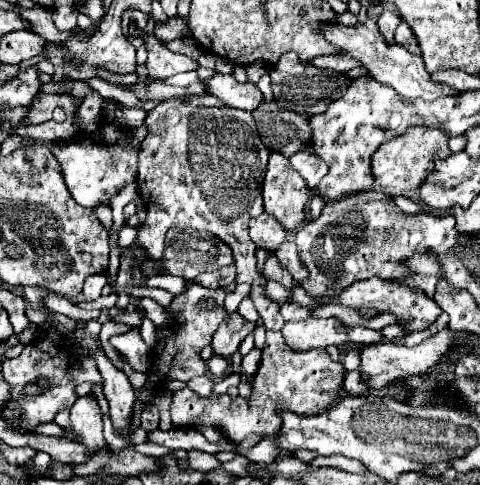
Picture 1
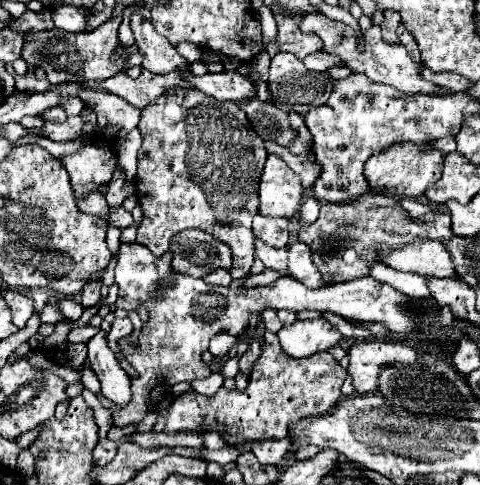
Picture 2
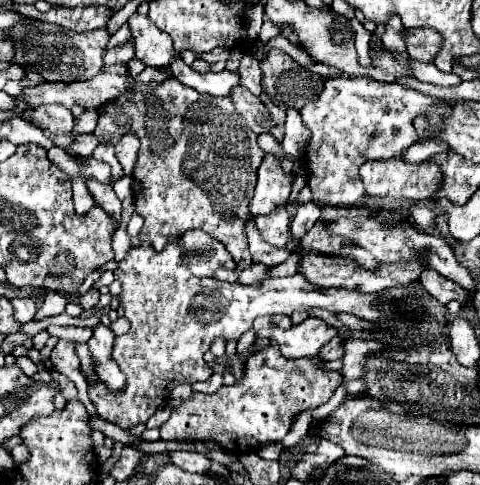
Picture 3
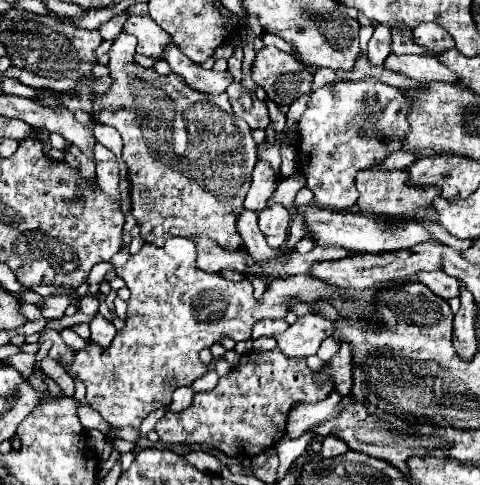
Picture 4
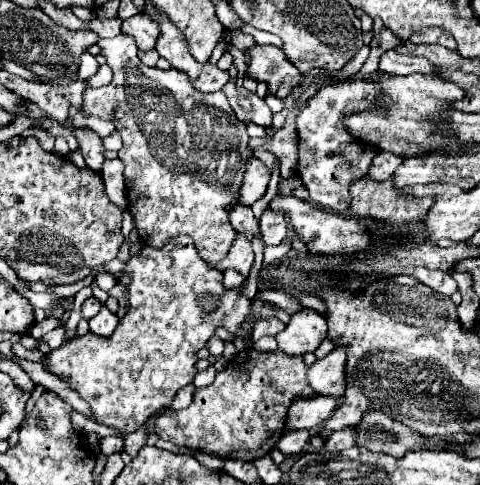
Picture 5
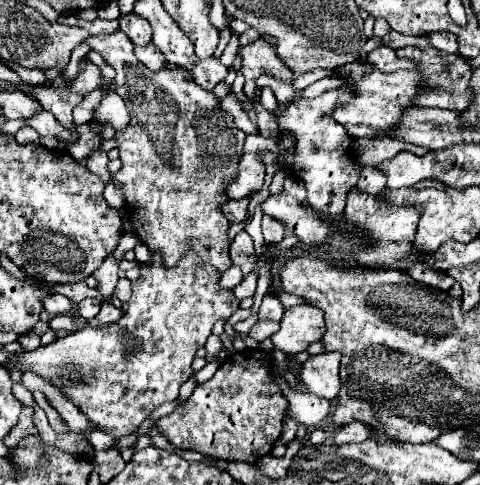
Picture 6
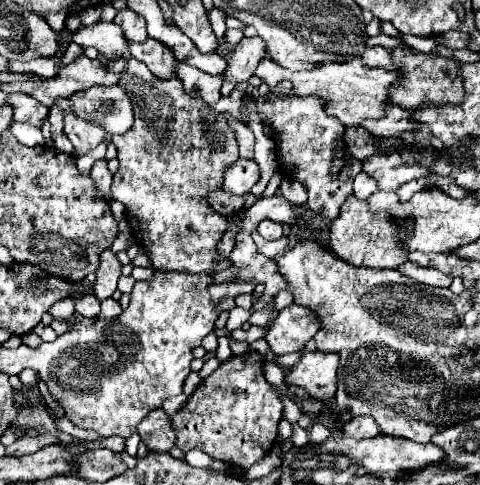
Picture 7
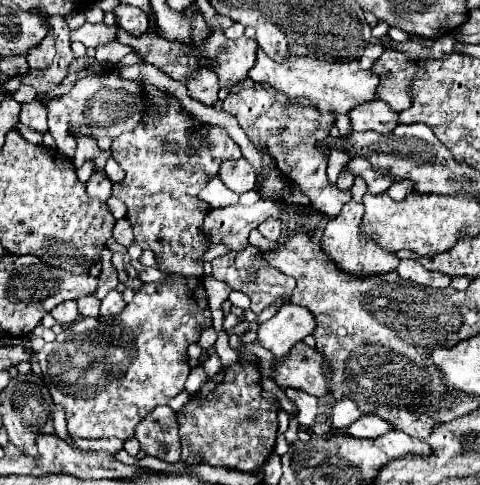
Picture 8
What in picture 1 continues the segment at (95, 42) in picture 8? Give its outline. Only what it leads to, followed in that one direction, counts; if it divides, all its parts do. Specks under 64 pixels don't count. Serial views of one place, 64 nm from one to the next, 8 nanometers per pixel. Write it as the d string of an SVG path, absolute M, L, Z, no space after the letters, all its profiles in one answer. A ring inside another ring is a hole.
M212 94L204 96L192 96L186 100L166 100L158 104L150 116L146 118L148 136L142 142L140 150L140 168L138 168L138 186L140 196L146 206L146 224L138 232L138 242L144 246L150 256L156 260L162 256L164 248L164 236L170 226L182 226L182 228L196 228L212 232L214 236L220 236L224 244L228 244L234 252L234 264L238 268L236 282L246 282L254 286L250 290L250 298L264 322L266 330L282 330L284 318L280 314L280 306L266 296L266 280L262 272L256 268L256 246L252 244L248 236L248 222L254 216L260 216L264 212L262 204L262 182L266 174L266 164L270 150L262 144L254 118L250 112L240 112L238 108L228 108L222 100L218 100Z

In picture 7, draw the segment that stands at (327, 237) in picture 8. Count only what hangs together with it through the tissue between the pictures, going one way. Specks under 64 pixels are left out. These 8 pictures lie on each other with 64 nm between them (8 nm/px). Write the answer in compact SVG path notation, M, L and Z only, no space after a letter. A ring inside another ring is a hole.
M354 194L342 206L340 216L334 220L330 230L330 246L338 258L344 258L352 266L364 268L398 268L408 260L408 234L394 224L388 212L372 212L366 200L358 200Z

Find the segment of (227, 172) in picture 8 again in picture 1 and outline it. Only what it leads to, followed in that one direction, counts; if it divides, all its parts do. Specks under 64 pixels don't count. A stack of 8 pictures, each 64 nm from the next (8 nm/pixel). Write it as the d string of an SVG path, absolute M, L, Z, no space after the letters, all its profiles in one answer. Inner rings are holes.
M272 152L262 186L264 210L282 224L286 230L294 230L306 220L306 204L310 200L310 188L304 178L290 166L288 158Z

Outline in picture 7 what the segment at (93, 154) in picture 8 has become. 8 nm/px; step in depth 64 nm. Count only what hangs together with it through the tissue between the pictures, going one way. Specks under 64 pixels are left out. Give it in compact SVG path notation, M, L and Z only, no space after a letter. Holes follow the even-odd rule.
M58 98L54 102L54 106L58 106L62 110L62 114L64 114L64 134L70 138L72 146L80 154L90 152L92 148L96 148L106 138L106 130L100 128L98 122L80 120L70 112L70 100L68 98Z

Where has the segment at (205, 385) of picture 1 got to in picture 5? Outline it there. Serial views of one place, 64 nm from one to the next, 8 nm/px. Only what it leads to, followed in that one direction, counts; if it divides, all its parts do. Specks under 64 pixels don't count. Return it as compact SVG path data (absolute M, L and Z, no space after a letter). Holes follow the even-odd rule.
M208 366L206 370L202 370L202 372L198 372L196 374L196 378L194 378L194 386L196 388L204 388L204 386L210 386L212 382L214 382L214 376L216 376L216 370L214 370L214 366Z

